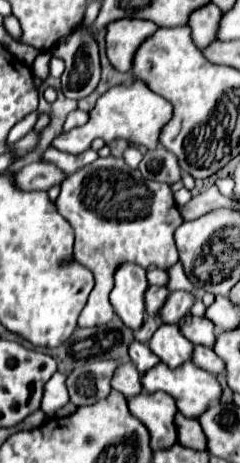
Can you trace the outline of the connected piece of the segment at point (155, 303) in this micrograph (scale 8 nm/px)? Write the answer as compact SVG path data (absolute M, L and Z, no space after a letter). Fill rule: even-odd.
M149 286L145 294L145 312L153 318L157 318L161 306L165 304L165 298L169 296L169 290L165 286Z

